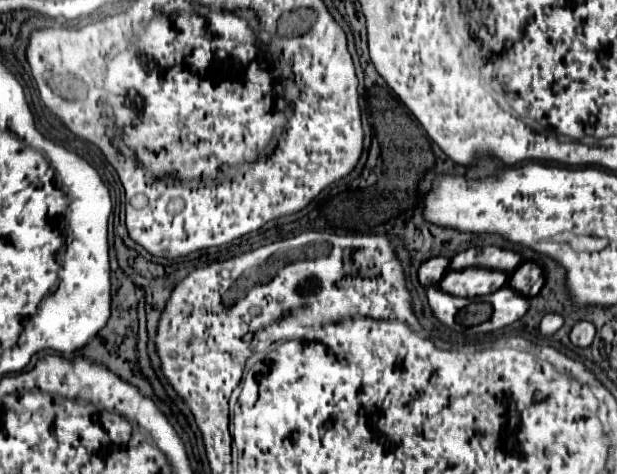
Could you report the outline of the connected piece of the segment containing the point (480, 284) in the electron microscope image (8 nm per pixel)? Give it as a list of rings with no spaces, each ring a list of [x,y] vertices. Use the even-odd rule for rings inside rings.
[[[467,268],[467,270],[457,270],[457,272],[447,272],[439,288],[445,294],[451,296],[461,296],[461,298],[477,298],[483,294],[493,294],[495,290],[503,288],[509,276],[499,270],[485,270],[485,268]]]

